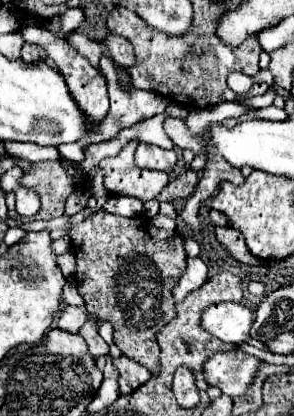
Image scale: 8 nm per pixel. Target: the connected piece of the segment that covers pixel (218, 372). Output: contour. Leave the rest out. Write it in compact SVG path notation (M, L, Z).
M226 351L204 361L204 379L208 385L216 385L224 395L236 397L248 391L256 369L258 359L254 355L244 351Z

